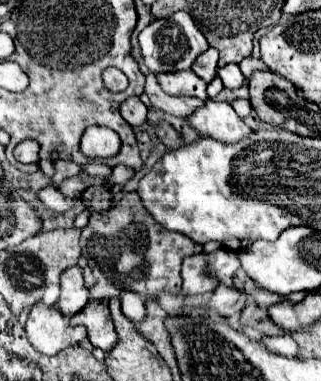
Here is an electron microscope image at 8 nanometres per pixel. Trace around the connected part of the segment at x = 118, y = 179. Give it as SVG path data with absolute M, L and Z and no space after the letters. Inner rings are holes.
M115 166L113 172L111 172L111 176L107 178L107 184L109 184L109 186L113 186L113 184L123 186L127 180L133 178L133 174L135 174L135 172L133 172L131 168L127 168L127 166Z

